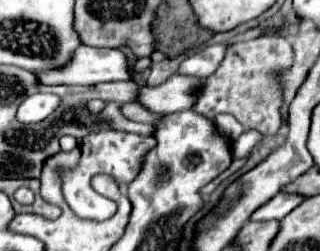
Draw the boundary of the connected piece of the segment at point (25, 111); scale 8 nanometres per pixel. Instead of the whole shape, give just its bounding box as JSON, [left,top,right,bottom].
[16,95,60,124]

